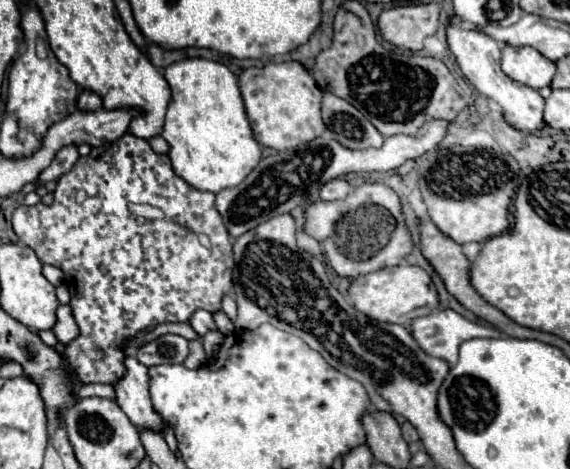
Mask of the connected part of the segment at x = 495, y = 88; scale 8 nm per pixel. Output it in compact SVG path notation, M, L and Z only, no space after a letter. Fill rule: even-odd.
M454 16L450 20L450 26L448 26L448 44L450 44L450 50L456 56L456 62L458 62L460 70L462 70L462 74L472 84L472 88L476 88L480 94L484 94L490 100L494 100L496 104L500 104L504 120L512 128L516 128L520 132L524 130L524 132L538 134L546 126L544 120L542 120L544 98L540 96L538 90L510 80L500 70L500 46L494 40L490 40L490 36L486 36L486 34L482 34L478 30L464 28L462 20L458 20L458 16Z

